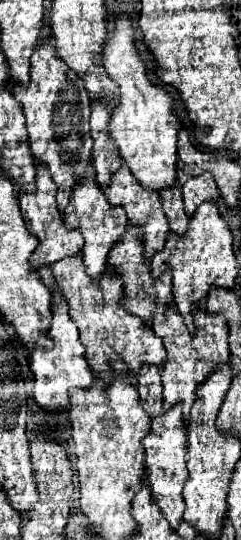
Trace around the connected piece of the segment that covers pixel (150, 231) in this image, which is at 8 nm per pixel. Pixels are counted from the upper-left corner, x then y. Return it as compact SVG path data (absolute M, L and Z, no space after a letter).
M123 164L117 174L113 174L113 182L107 188L109 204L117 204L125 208L129 224L137 224L141 228L141 242L145 244L145 262L151 262L153 254L161 252L165 246L165 236L169 234L169 224L165 220L165 214L161 210L161 196L157 192L141 188L141 184L135 180L135 176L129 172L129 168Z

